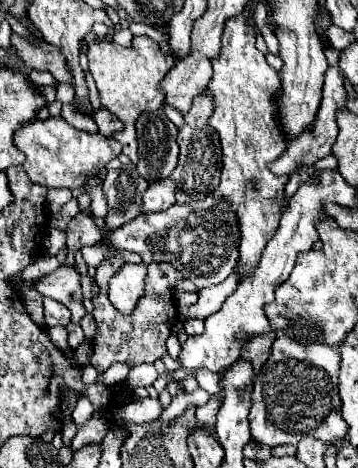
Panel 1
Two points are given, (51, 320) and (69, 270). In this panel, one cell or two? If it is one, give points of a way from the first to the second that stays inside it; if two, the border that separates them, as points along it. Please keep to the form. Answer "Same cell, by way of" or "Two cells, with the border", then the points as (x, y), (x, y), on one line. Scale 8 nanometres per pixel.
Two cells, with the border (43, 297), (55, 299), (56, 301), (62, 303), (62, 305), (65, 305), (70, 310), (71, 323)

